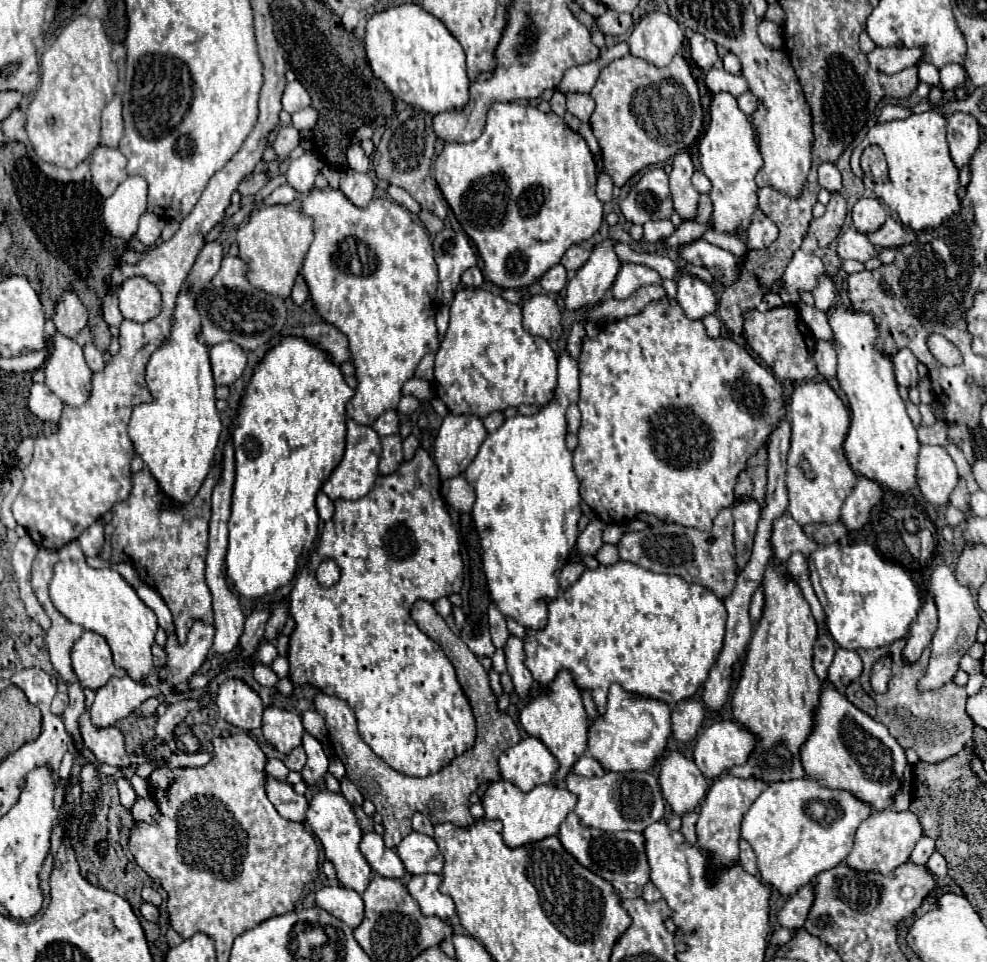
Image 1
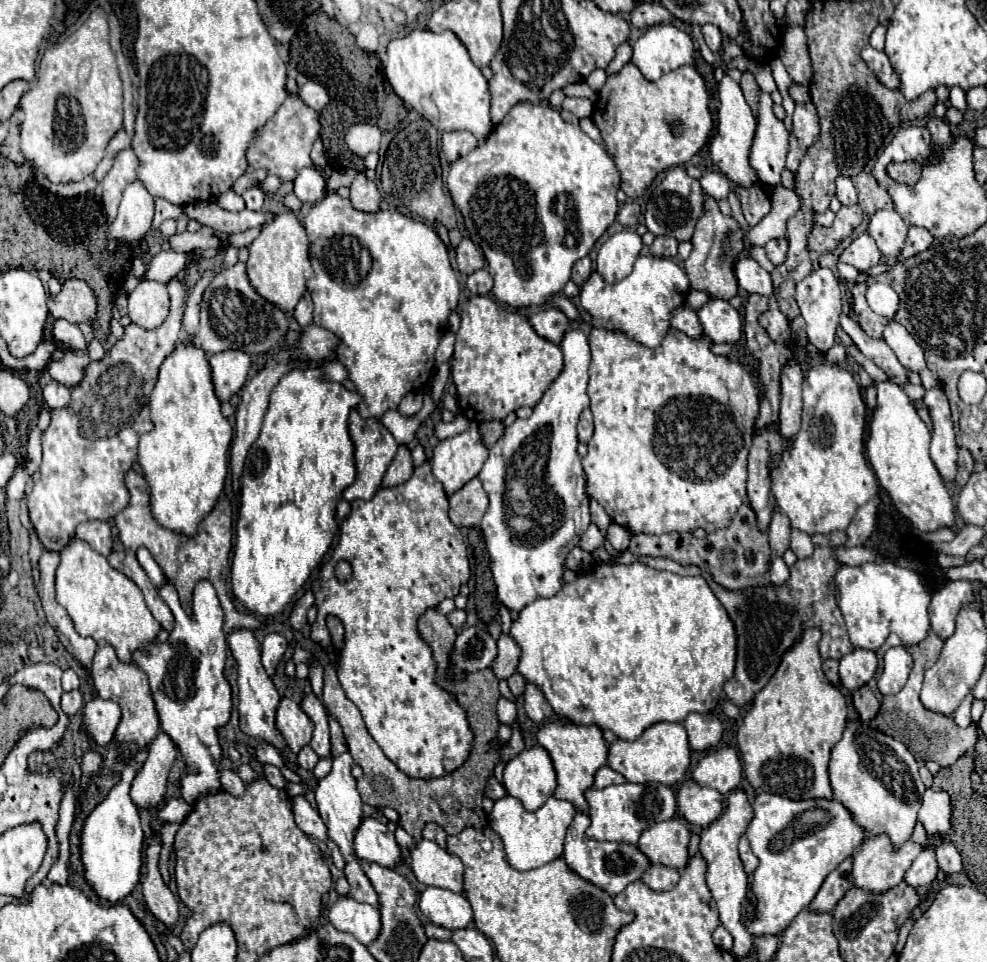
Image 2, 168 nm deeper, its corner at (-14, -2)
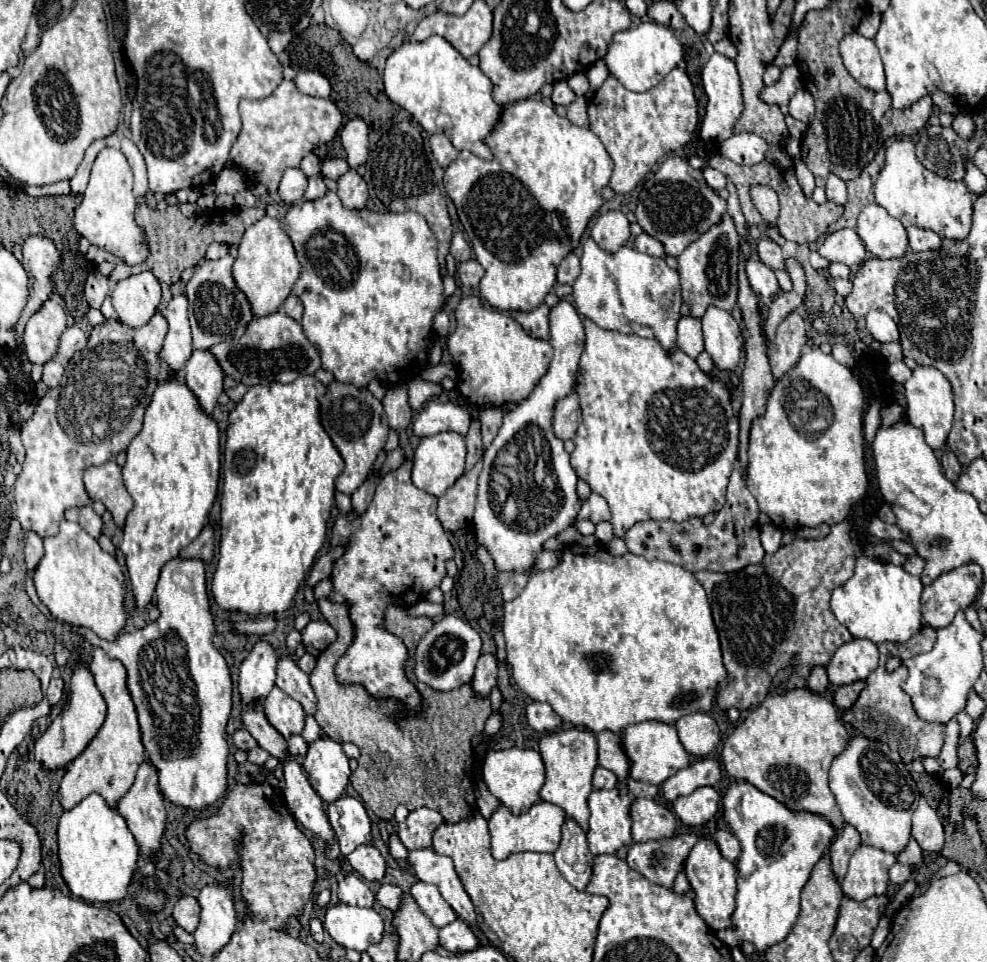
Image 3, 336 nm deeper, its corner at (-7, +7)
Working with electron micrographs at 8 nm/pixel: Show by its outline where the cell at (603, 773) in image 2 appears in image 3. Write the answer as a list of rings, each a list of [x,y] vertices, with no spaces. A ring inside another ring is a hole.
[[[597,767],[595,775],[593,775],[593,789],[613,789],[617,787],[617,777],[603,767]]]

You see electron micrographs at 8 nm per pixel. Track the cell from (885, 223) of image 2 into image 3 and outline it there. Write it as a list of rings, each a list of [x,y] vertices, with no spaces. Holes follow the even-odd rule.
[[[871,203],[857,217],[857,233],[865,249],[877,259],[901,259],[909,251],[907,231],[883,207]]]

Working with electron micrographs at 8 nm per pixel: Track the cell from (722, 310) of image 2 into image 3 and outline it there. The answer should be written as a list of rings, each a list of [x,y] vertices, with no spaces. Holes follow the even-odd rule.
[[[709,307],[701,323],[703,323],[705,351],[713,359],[715,367],[721,371],[735,371],[741,359],[743,335],[733,315],[729,315],[723,309]]]

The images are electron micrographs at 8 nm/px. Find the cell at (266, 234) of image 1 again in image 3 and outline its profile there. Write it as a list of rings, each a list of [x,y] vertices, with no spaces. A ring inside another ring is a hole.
[[[265,215],[243,233],[239,253],[233,263],[233,279],[239,291],[249,299],[255,319],[275,313],[289,297],[299,275],[301,275],[301,263],[295,257],[291,239],[287,237],[283,225],[277,219]]]

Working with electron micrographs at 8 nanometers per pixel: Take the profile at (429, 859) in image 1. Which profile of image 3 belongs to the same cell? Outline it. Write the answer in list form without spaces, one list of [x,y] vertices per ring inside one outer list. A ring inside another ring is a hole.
[[[415,849],[415,851],[409,851],[409,863],[413,865],[419,881],[437,885],[443,899],[451,905],[455,915],[463,919],[469,927],[475,927],[477,923],[475,907],[469,895],[465,893],[455,873],[453,861],[449,857],[437,855],[433,849]]]

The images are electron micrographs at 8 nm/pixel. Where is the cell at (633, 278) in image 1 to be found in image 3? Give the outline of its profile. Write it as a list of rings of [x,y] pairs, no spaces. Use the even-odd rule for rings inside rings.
[[[589,237],[583,243],[581,275],[573,283],[575,307],[603,329],[657,339],[665,353],[677,347],[677,321],[681,319],[681,285],[679,273],[669,269],[665,259],[639,253],[625,245],[617,253],[597,247]]]

